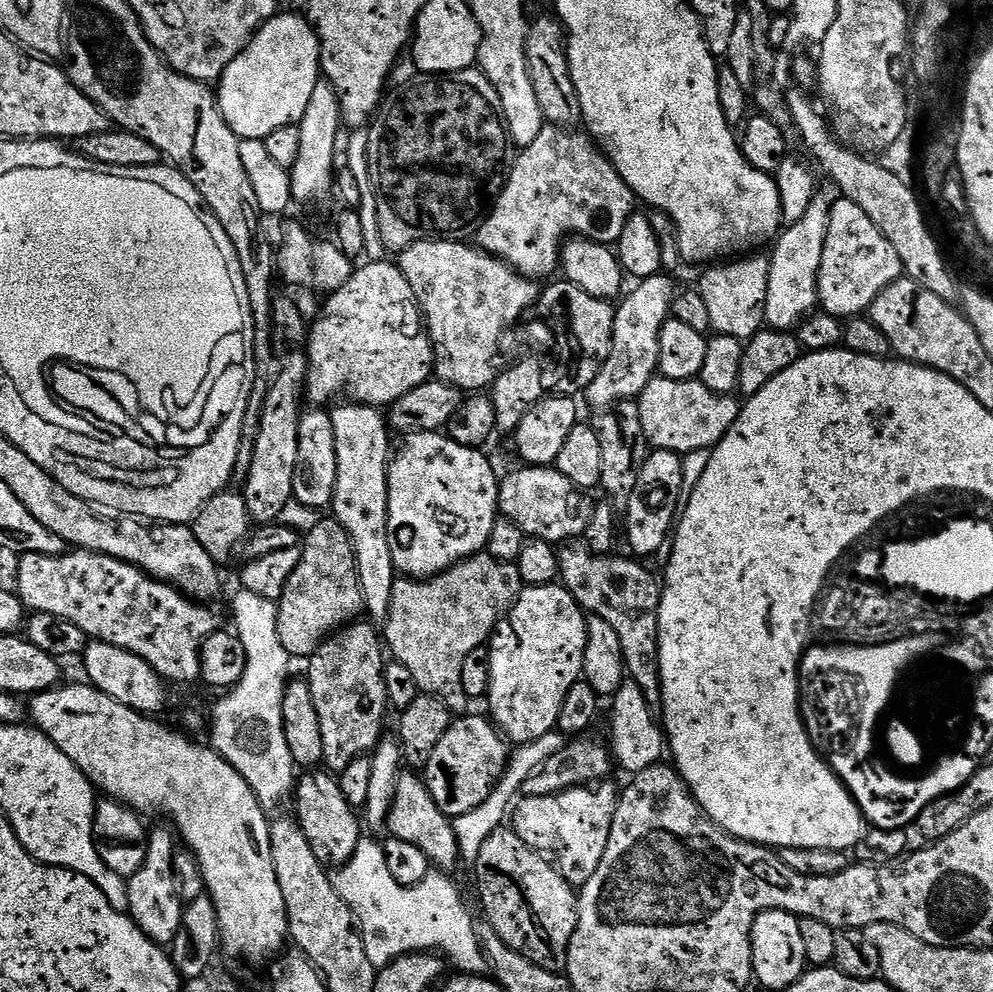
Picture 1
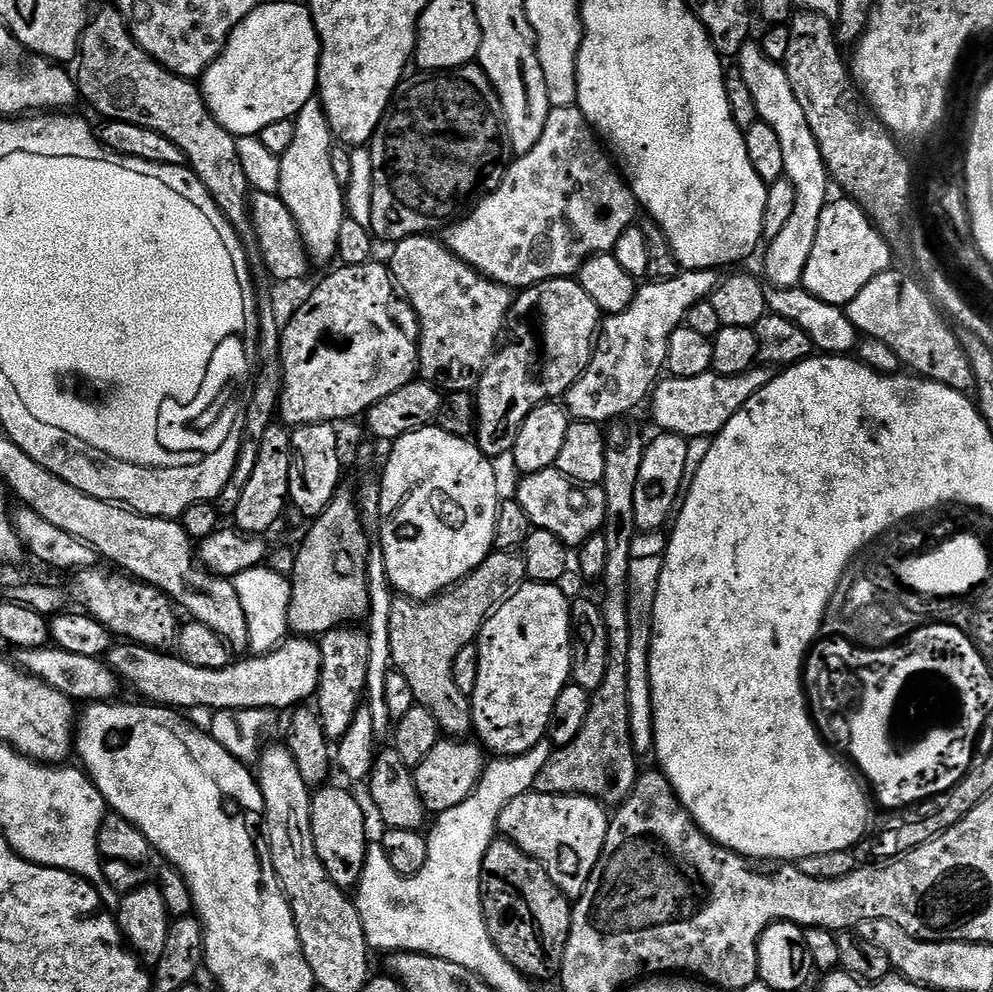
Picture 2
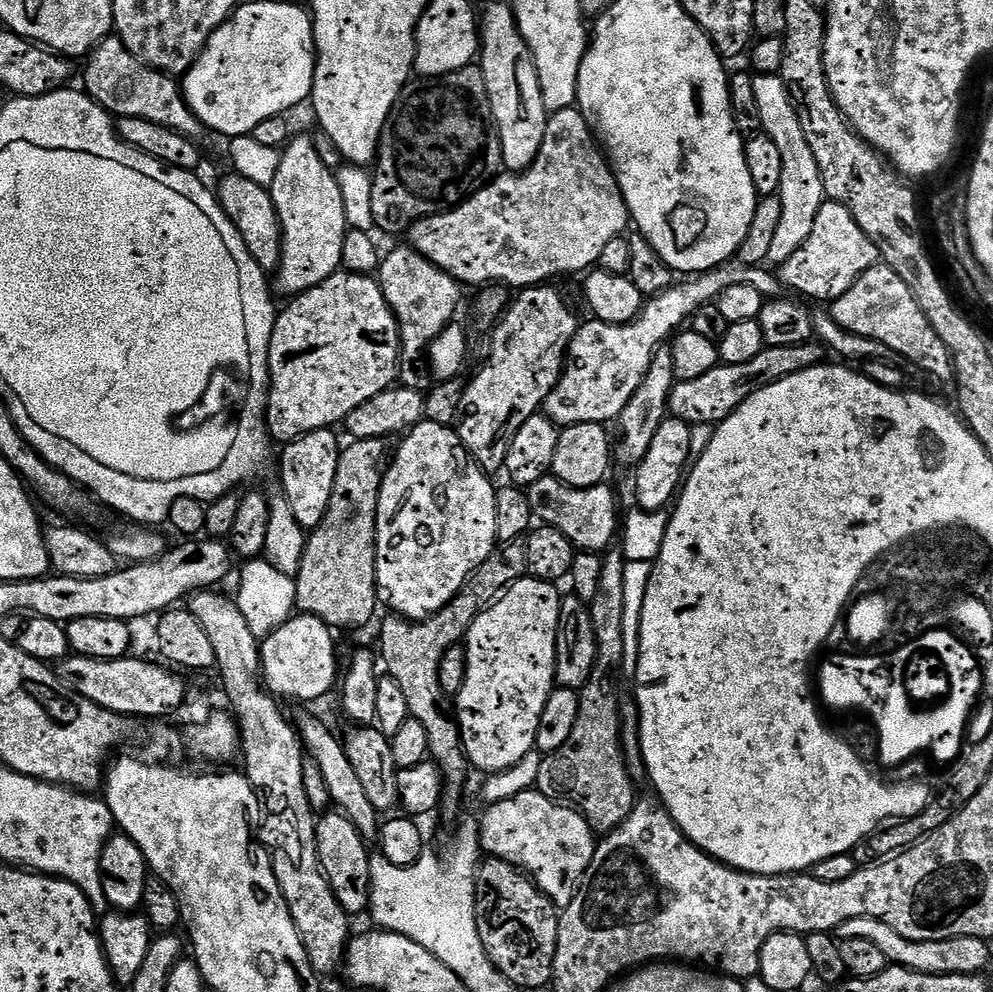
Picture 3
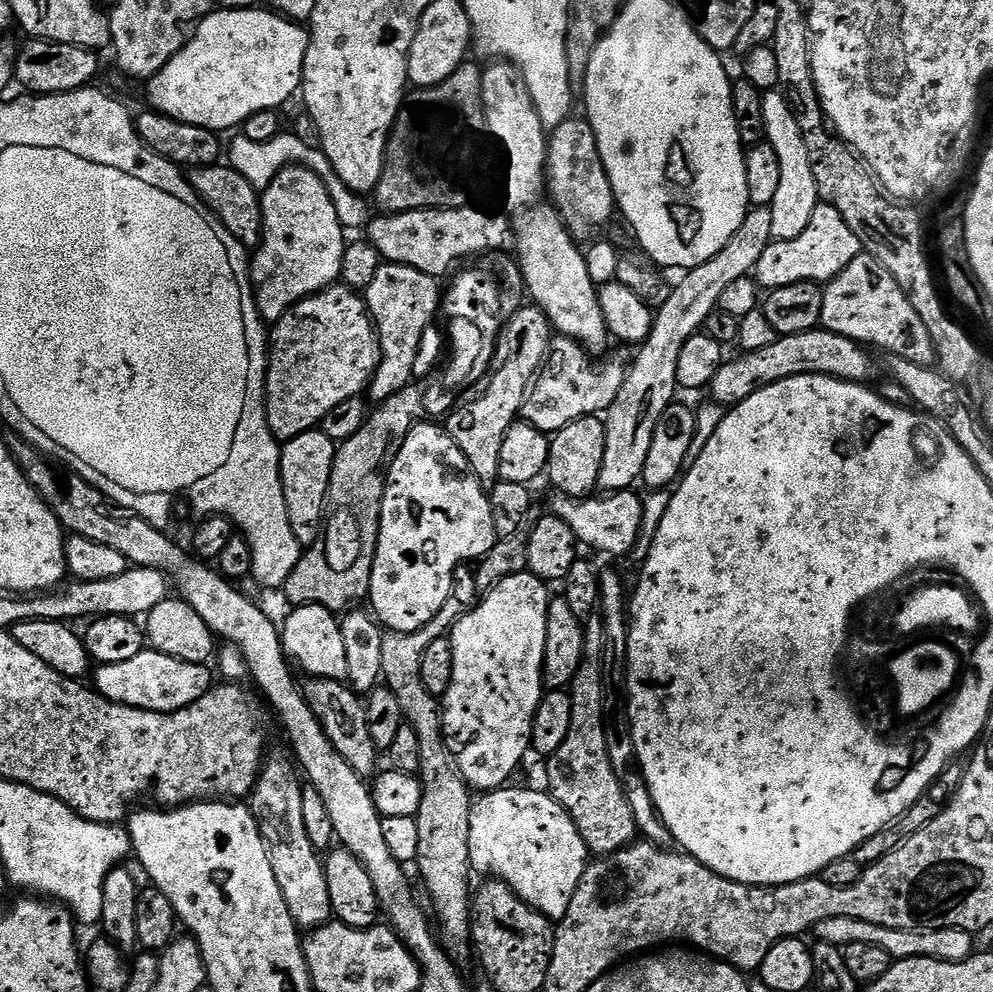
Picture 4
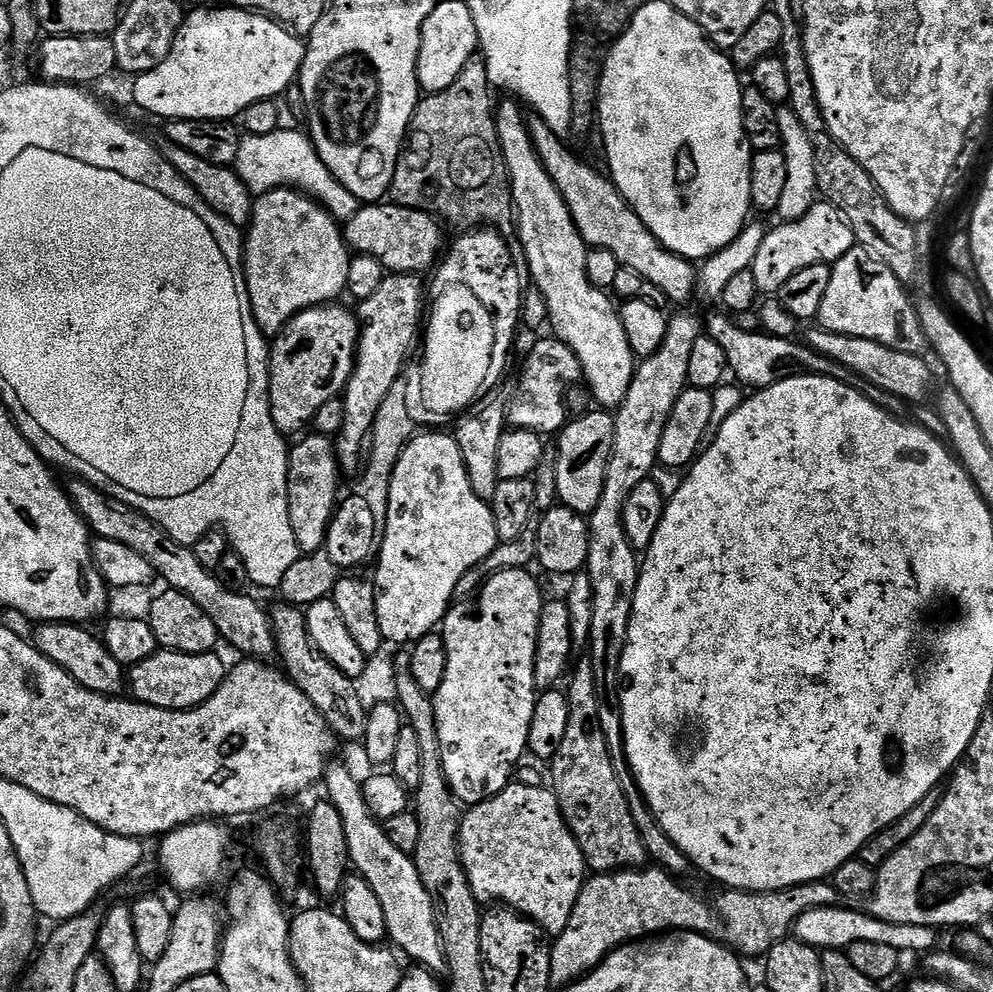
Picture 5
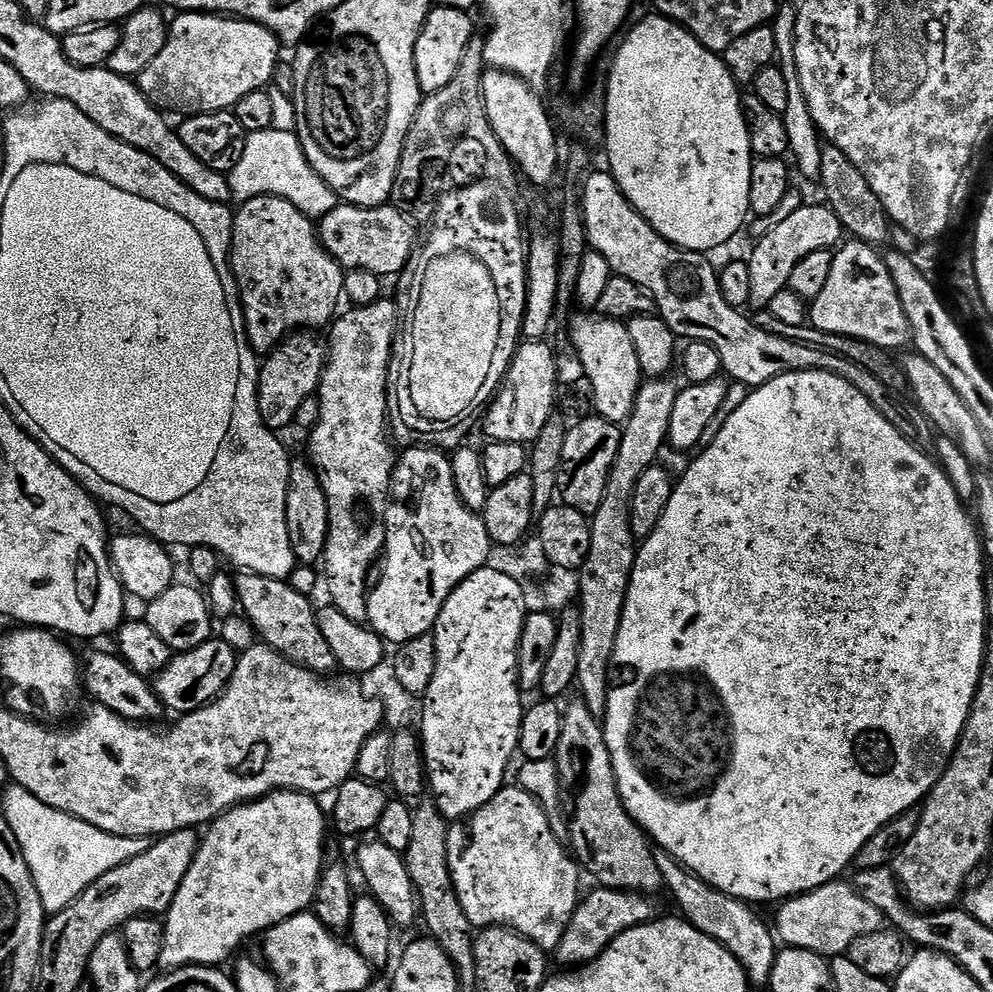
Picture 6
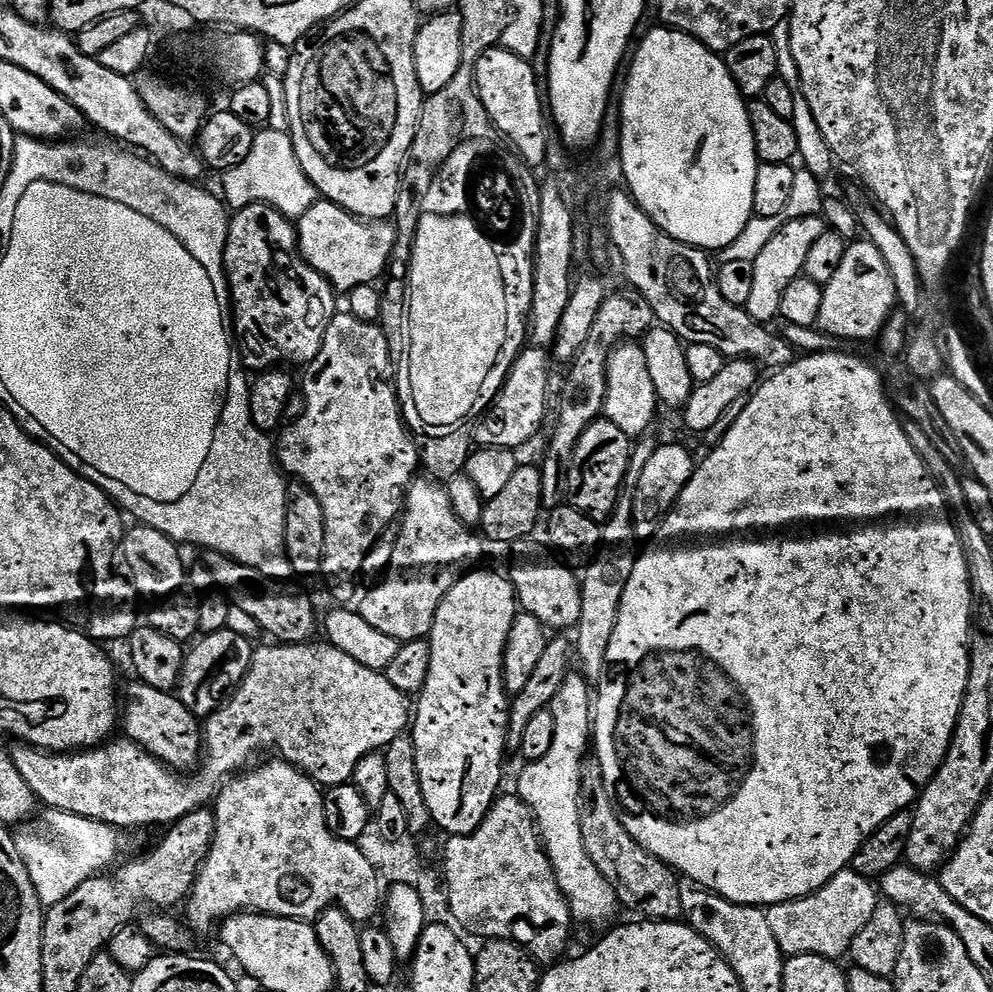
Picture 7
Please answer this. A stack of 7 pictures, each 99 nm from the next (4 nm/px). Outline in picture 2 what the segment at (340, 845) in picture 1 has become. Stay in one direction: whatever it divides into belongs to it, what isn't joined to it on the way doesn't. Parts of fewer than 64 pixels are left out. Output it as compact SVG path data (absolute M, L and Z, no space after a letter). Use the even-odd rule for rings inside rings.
M325 786L312 792L312 837L314 850L326 870L328 880L345 890L355 889L366 866L370 837L364 808L344 788Z

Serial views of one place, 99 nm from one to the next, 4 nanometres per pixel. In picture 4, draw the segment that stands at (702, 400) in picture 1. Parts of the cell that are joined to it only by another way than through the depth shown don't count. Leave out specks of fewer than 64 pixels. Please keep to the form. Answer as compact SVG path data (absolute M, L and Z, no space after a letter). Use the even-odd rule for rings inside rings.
M823 326L806 330L806 334L777 336L770 346L762 346L762 350L744 352L737 360L725 359L718 374L714 374L710 396L717 404L735 406L750 398L750 394L795 376L832 376L836 380L847 380L850 384L868 386L876 376L876 364L871 354L865 345L829 332Z

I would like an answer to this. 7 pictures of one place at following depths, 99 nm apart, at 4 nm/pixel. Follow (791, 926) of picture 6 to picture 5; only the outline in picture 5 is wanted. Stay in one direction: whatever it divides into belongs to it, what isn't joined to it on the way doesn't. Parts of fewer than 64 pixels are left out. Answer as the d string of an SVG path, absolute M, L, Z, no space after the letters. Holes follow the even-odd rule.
M840 907L811 908L809 912L804 912L796 919L794 925L795 939L817 950L846 950L850 946L854 946L854 942L878 942L885 946L894 946L902 954L908 954L908 952L927 954L937 947L937 929L882 922L878 918L868 915L867 911L855 912L852 909L855 907Z

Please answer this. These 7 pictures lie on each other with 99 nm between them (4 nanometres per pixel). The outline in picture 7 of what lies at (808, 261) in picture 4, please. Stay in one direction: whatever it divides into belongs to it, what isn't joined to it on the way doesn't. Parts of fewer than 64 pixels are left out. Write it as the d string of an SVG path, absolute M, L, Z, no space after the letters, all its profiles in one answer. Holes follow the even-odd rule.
M823 215L807 216L806 218L794 218L790 222L786 222L786 226L782 226L782 230L778 230L778 234L774 234L774 238L770 238L770 242L766 242L765 248L762 249L762 254L758 254L758 258L752 261L754 266L754 283L752 285L752 292L750 294L750 302L746 305L746 311L750 314L750 318L754 318L756 323L761 326L771 325L771 320L774 321L779 317L780 307L782 306L782 294L786 294L786 286L790 286L790 282L794 282L802 275L804 267L806 266L806 257L810 255L810 249L814 247L814 242L818 242L818 238L822 238L822 234L826 231L826 225Z

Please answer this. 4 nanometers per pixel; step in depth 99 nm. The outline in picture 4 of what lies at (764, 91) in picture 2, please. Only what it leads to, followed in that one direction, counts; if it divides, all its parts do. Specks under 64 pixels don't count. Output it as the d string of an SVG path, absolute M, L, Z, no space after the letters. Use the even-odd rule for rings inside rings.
M768 90L764 92L762 114L766 114L766 142L778 154L780 163L780 184L774 193L772 223L770 234L773 240L789 240L798 238L806 226L810 226L810 218L816 205L821 203L818 186L814 182L814 170L810 170L810 154L806 151L806 141L802 138L802 129L794 119L794 110L790 110L788 99L783 91Z

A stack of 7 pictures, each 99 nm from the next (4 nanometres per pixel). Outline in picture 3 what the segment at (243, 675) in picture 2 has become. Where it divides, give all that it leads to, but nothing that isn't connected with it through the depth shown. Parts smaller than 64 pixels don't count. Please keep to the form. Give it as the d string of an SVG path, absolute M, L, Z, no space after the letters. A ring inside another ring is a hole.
M293 615L276 632L263 637L260 666L265 685L277 698L288 700L320 700L332 687L337 687L336 640L333 629L322 618Z

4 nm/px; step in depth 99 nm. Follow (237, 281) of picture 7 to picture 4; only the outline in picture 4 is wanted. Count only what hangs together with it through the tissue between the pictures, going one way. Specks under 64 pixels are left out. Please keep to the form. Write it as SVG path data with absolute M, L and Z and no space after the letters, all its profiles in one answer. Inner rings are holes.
M293 166L284 168L274 178L274 182L270 182L268 188L263 189L260 197L260 209L262 210L262 222L264 230L260 238L260 245L254 249L254 255L250 260L250 279L256 297L256 308L260 311L260 318L265 322L275 322L285 316L299 300L305 300L307 296L313 296L316 292L322 291L324 288L331 288L341 279L340 271L342 270L343 254L346 247L346 230L340 224L340 209L337 201L334 199L334 192L324 185L324 180L316 172L311 172L313 169L308 166Z

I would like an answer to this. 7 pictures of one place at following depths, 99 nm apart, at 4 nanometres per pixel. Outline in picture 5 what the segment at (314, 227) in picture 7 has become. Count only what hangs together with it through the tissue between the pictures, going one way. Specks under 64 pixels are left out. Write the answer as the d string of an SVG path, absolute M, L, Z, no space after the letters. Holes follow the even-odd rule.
M368 202L358 210L358 214L354 214L354 218L350 218L343 225L342 231L344 242L353 253L376 259L389 273L424 274L428 267L431 269L437 263L442 252L442 247L440 248L440 228L436 224L439 224L437 217L427 212L419 212L413 208L403 208L391 202Z

